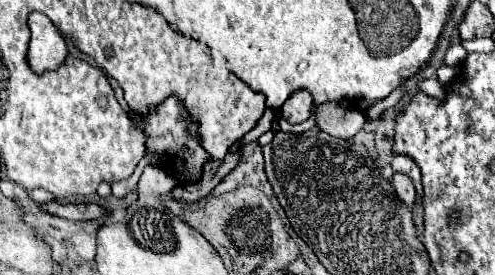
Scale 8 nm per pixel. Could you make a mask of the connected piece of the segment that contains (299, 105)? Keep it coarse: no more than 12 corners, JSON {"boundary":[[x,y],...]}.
{"boundary":[[295,91],[281,108],[289,123],[313,113],[309,91]]}

